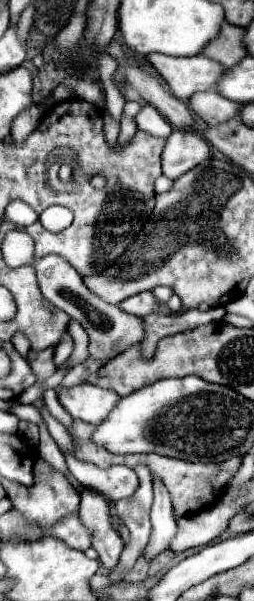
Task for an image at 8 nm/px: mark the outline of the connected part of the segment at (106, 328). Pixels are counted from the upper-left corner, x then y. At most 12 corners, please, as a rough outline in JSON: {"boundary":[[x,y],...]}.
{"boundary":[[63,257],[35,259],[43,297],[109,363],[143,339],[141,317],[101,301]]}

